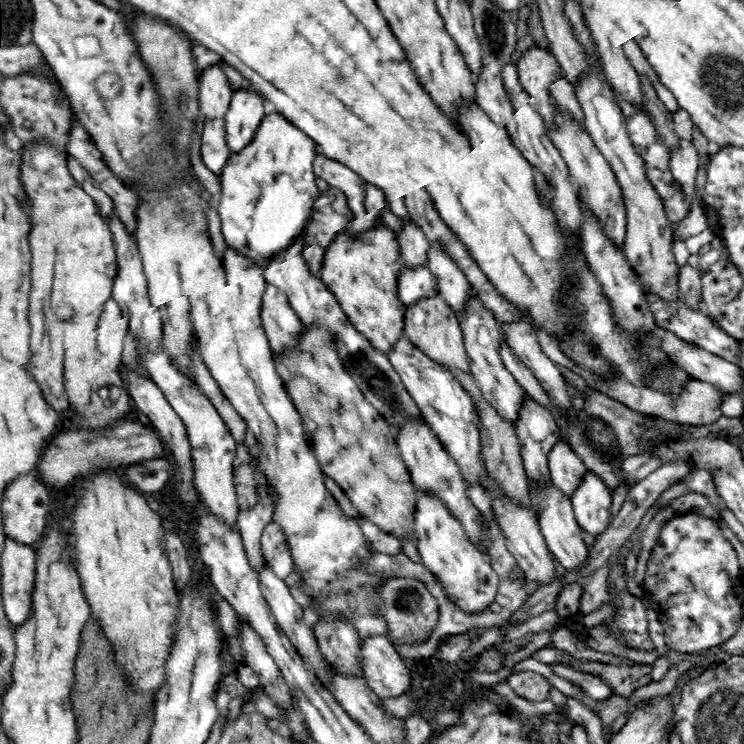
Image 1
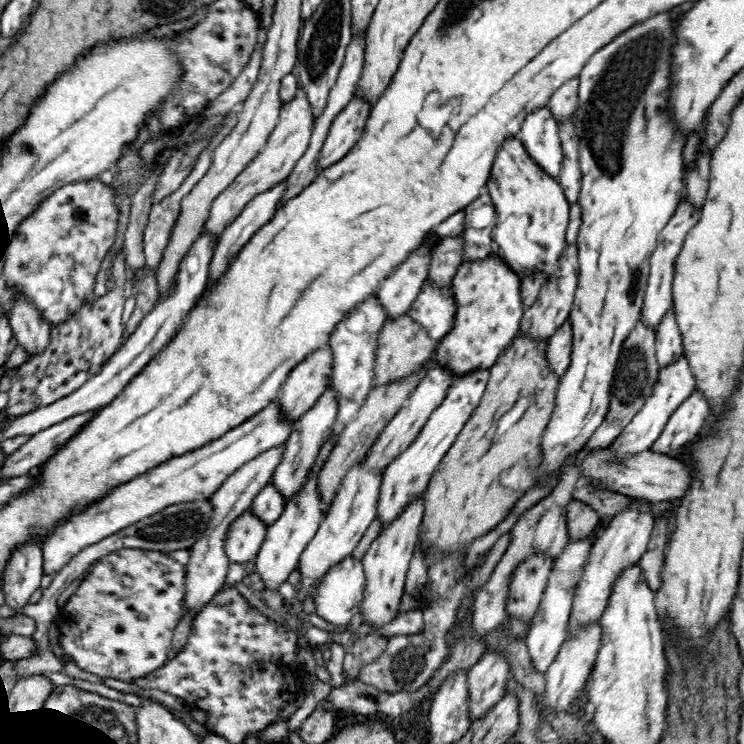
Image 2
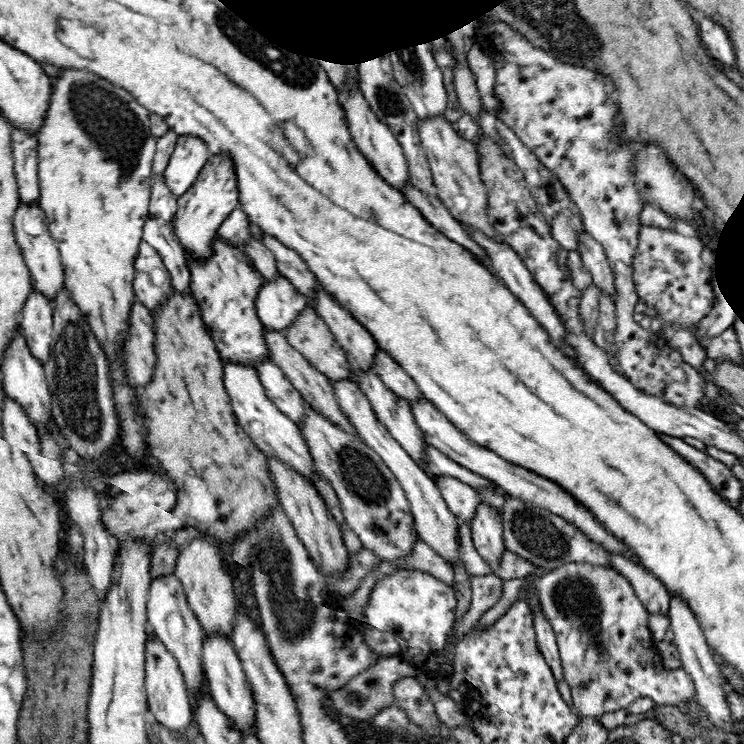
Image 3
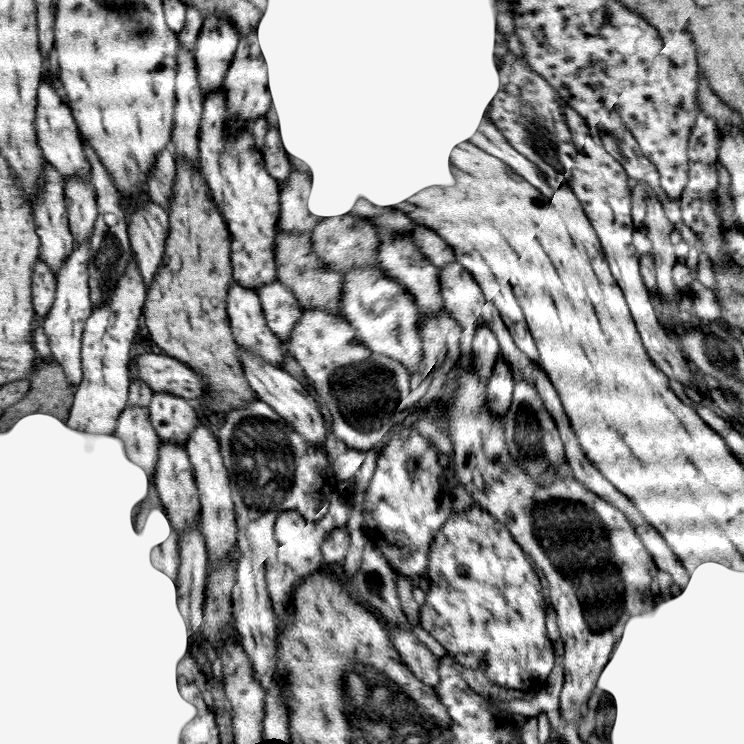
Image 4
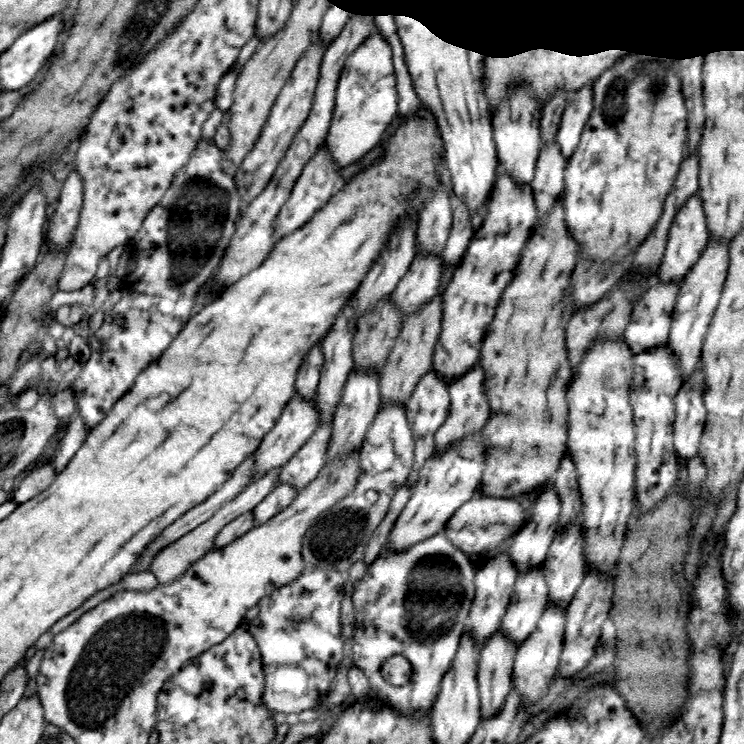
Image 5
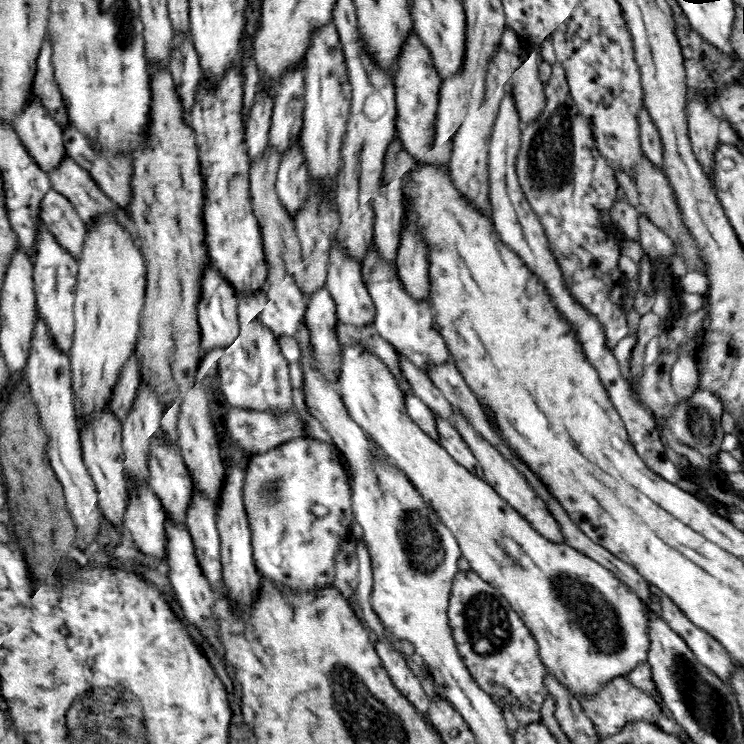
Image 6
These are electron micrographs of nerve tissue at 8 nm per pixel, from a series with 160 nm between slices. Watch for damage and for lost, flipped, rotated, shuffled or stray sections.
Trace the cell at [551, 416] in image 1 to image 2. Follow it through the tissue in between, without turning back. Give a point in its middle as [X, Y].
[302, 450]

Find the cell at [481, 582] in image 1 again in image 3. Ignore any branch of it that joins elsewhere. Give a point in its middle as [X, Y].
[314, 525]

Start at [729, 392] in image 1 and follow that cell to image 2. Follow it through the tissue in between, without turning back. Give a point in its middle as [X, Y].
[43, 445]

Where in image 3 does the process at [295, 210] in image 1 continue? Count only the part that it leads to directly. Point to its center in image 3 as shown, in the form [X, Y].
[201, 211]

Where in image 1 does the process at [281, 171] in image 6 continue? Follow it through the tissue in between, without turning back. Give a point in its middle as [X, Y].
[414, 284]

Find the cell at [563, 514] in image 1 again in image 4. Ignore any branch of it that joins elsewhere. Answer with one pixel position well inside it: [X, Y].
[385, 320]

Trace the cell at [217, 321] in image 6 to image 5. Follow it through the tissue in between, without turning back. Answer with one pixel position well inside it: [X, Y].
[467, 412]

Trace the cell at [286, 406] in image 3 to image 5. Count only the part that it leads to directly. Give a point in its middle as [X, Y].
[427, 407]

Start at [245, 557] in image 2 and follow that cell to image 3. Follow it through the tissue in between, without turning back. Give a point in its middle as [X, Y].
[486, 529]

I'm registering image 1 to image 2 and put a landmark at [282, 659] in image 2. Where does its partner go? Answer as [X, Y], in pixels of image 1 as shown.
[552, 612]

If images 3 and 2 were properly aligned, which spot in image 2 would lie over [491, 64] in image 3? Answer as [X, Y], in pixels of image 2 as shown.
[257, 16]

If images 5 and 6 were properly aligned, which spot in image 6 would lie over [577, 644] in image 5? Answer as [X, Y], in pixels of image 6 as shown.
[131, 558]

